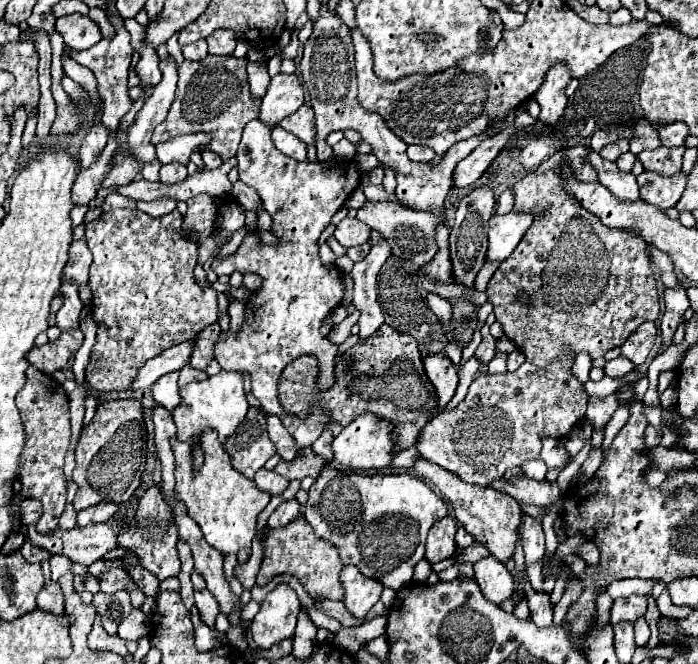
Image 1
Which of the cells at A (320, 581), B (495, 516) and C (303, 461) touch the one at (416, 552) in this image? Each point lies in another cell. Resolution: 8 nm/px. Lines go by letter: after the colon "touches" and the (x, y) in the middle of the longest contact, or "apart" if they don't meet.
A: touches (324, 538)
B: touches (429, 485)
C: touches (320, 472)

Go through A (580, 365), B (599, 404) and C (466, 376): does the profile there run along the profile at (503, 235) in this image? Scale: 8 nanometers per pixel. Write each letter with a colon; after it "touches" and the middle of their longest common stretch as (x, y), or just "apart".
A: apart
B: apart
C: apart

